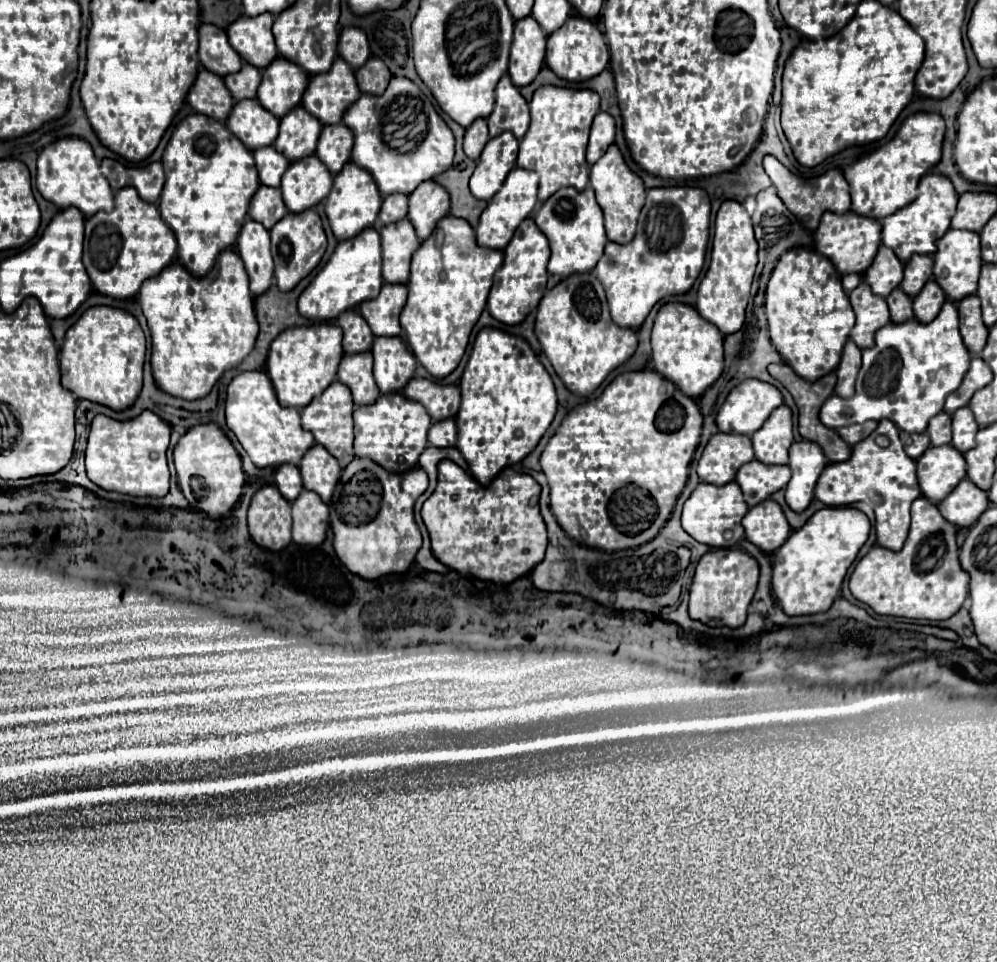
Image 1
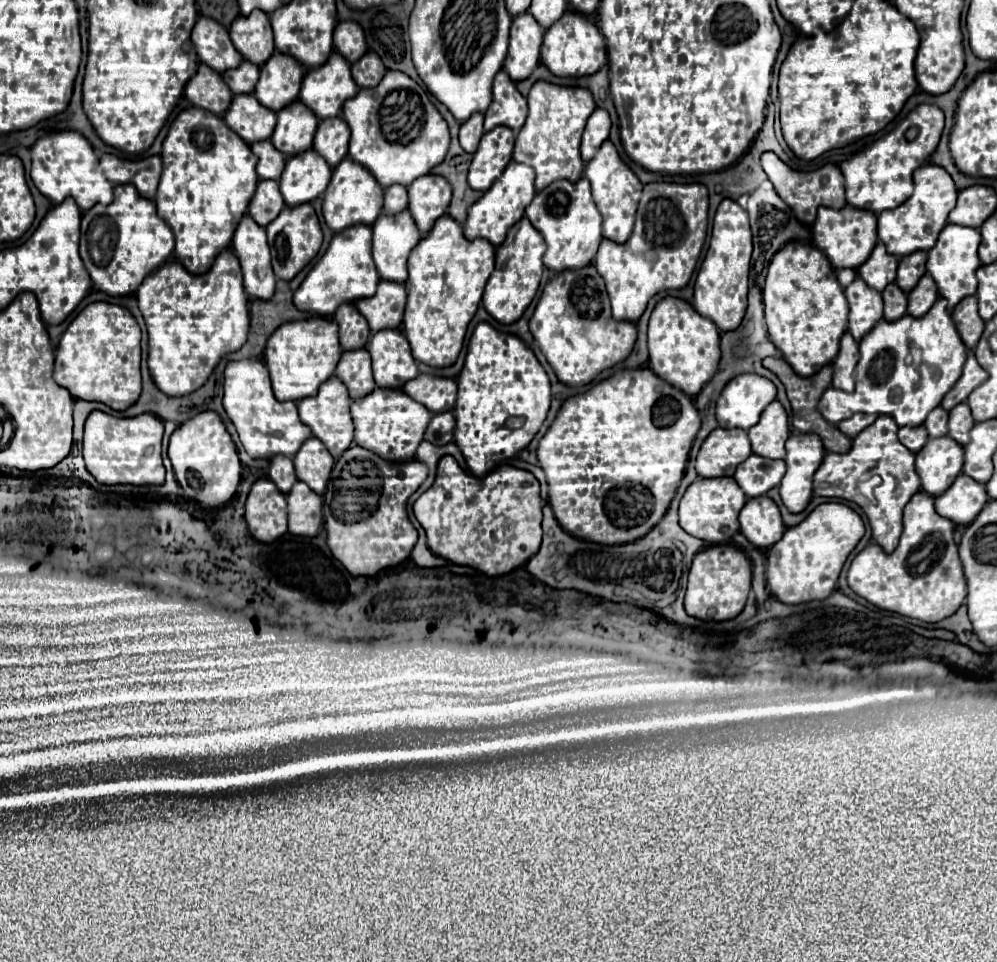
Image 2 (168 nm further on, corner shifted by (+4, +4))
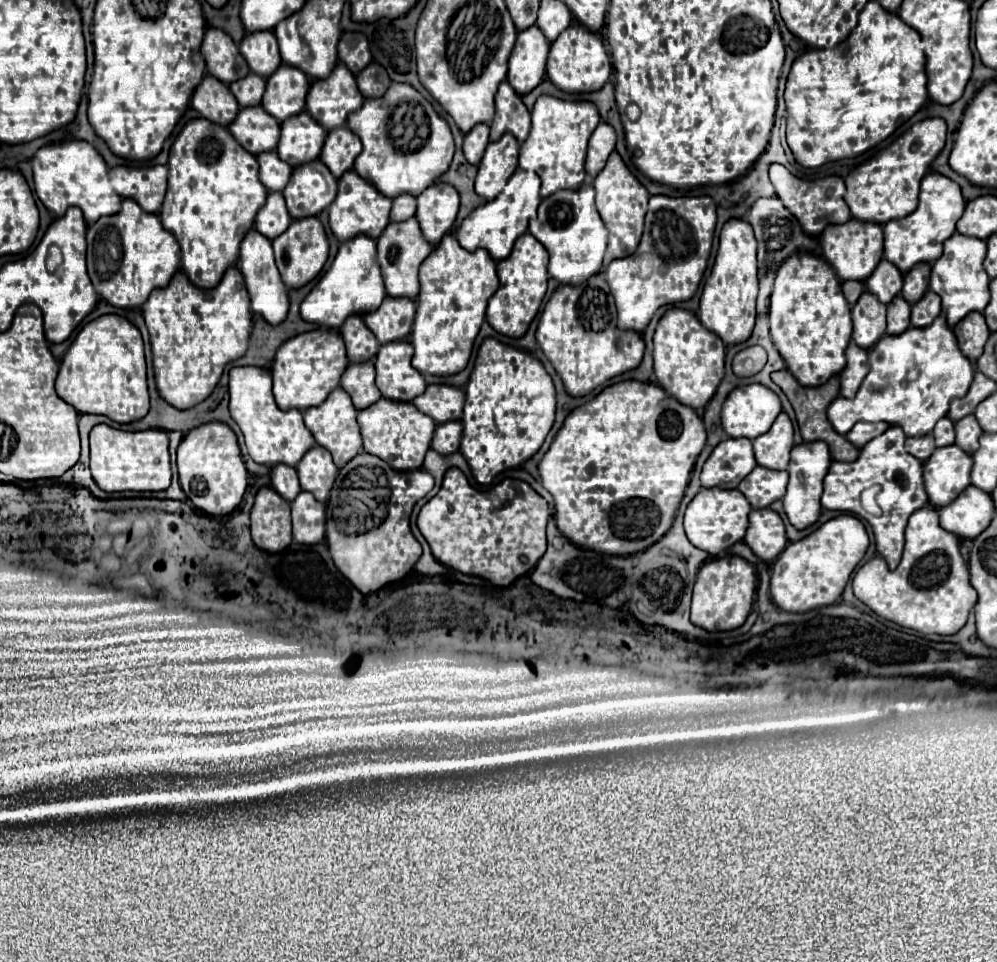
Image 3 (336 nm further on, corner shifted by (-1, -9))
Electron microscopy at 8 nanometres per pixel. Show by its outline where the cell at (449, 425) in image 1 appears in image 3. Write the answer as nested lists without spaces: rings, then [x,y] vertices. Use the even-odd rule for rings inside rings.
[[[455,420],[455,422],[449,422],[449,424],[439,424],[435,434],[433,434],[433,442],[431,442],[431,448],[443,456],[447,454],[453,454],[459,450],[459,442],[461,442],[461,422]]]

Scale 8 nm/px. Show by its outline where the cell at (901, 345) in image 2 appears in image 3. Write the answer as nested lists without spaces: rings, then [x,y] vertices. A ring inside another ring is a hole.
[[[945,314],[929,328],[907,328],[903,334],[885,334],[869,352],[869,374],[853,400],[835,398],[827,418],[839,434],[847,434],[857,422],[887,422],[901,426],[907,436],[925,436],[937,420],[947,416],[953,398],[963,398],[973,382],[973,366],[957,346]]]

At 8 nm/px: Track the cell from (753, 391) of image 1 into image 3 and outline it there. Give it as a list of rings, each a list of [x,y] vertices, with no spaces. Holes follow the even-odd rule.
[[[763,384],[735,388],[721,412],[723,430],[731,438],[757,438],[765,434],[781,412],[779,396]]]

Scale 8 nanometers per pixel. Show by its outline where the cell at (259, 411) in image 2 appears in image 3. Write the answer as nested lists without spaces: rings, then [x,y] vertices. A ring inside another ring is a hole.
[[[243,366],[243,368],[231,368],[229,372],[229,410],[231,418],[239,424],[245,444],[249,450],[249,456],[257,464],[275,466],[275,464],[287,464],[295,466],[309,448],[315,446],[313,434],[305,428],[303,416],[299,410],[279,410],[271,392],[271,374],[265,368],[257,366]]]

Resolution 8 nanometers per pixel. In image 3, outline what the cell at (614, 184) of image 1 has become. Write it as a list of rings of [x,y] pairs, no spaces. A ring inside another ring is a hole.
[[[613,152],[605,164],[605,168],[597,174],[593,182],[597,190],[597,210],[601,214],[601,220],[605,222],[605,228],[609,230],[609,246],[605,252],[603,266],[607,266],[615,258],[631,256],[641,240],[643,232],[643,218],[647,212],[647,200],[649,192],[639,184],[639,180],[629,172],[625,162],[617,152]]]

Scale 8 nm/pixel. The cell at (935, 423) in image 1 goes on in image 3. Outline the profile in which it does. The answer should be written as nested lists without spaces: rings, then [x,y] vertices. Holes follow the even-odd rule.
[[[941,418],[933,428],[933,436],[935,436],[937,446],[951,446],[955,442],[953,422],[949,418]]]

